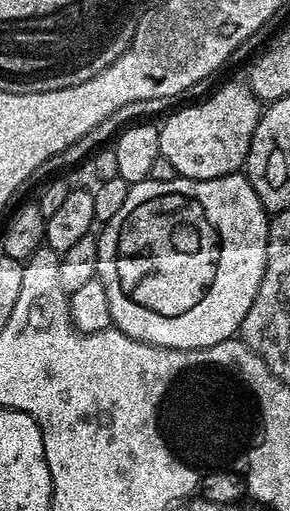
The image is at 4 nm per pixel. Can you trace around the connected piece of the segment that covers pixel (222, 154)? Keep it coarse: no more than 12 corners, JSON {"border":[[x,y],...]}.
{"border":[[226,84],[172,112],[158,150],[179,177],[211,180],[245,165],[260,115]]}

